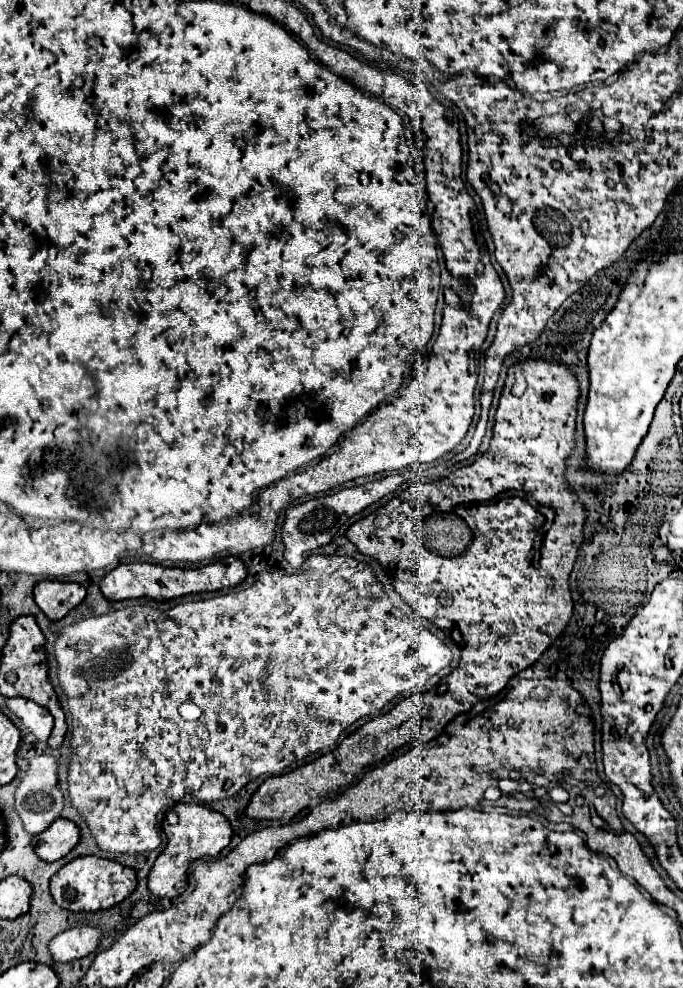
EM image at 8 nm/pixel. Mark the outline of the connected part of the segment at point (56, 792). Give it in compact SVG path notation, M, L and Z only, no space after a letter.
M52 756L30 758L28 772L16 790L16 802L14 802L14 808L24 824L24 830L28 834L40 834L60 816L62 806L64 806L64 798L62 798L62 792L58 788L58 778L56 778L56 758Z

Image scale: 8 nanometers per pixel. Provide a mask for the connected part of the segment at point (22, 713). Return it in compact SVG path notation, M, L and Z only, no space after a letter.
M8 698L6 706L22 720L22 724L38 740L42 740L42 742L48 740L48 736L52 732L52 726L54 726L54 718L52 718L52 714L46 708L38 706L32 700L24 700L24 698Z

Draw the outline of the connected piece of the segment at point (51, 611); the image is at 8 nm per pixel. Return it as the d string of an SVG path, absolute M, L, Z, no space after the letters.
M42 580L34 586L34 600L50 620L64 618L72 608L76 608L84 600L84 596L86 588L72 582Z

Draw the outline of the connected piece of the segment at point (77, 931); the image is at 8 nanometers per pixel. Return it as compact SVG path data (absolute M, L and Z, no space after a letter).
M76 926L54 936L48 944L48 950L56 962L70 962L94 952L100 942L100 936L100 928Z

